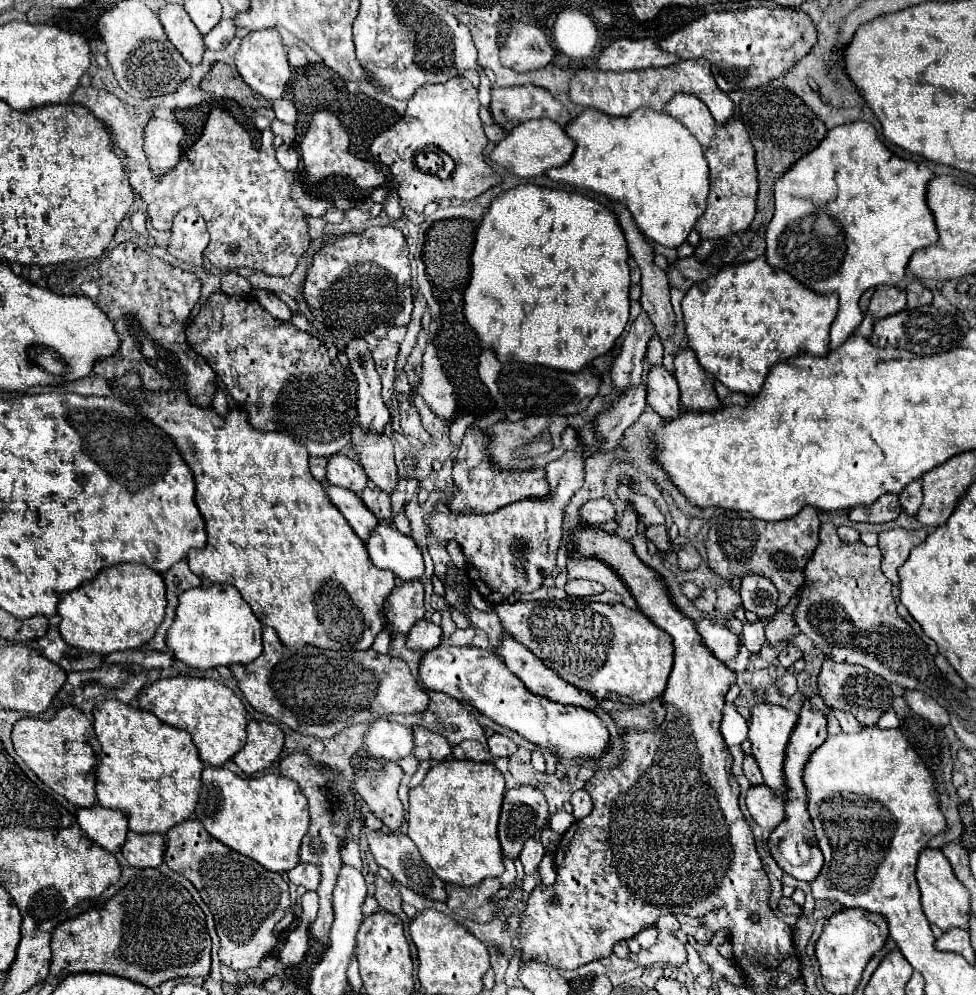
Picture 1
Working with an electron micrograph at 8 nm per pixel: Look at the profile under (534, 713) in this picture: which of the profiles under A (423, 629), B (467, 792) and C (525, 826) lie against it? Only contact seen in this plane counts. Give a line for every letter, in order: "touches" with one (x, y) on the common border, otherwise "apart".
A: touches (432, 648)
B: apart
C: apart

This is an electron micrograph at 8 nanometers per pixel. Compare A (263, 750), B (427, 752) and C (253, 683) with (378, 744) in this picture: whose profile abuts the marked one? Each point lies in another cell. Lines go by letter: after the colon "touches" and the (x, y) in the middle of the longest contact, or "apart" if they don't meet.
A: apart
B: touches (412, 741)
C: touches (376, 718)

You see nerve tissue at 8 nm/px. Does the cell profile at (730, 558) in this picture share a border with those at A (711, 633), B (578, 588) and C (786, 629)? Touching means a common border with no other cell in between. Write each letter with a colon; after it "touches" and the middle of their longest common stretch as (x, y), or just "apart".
A: apart
B: apart
C: touches (790, 599)

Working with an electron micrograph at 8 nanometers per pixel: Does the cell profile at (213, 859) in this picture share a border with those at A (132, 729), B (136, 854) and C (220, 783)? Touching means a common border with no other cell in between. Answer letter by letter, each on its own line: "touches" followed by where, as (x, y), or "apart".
A: touches (178, 823)
B: touches (164, 845)
C: touches (232, 848)

